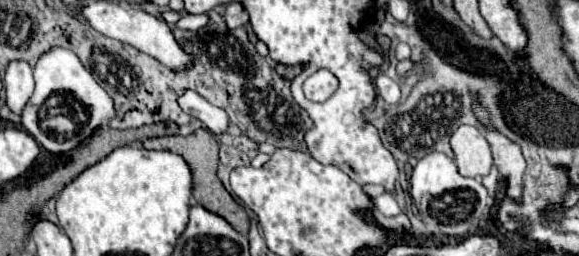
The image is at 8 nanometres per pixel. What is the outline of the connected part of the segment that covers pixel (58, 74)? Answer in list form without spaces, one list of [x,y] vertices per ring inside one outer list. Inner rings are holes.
[[[52,47],[52,49],[48,49],[46,53],[42,53],[40,59],[38,59],[38,63],[34,65],[34,79],[36,79],[36,89],[34,89],[32,97],[28,99],[28,105],[26,105],[26,109],[24,109],[24,113],[22,113],[22,125],[24,125],[24,129],[26,129],[44,149],[48,149],[50,153],[64,153],[64,151],[68,151],[70,147],[76,147],[76,145],[80,143],[78,139],[76,139],[76,141],[58,141],[56,137],[50,137],[48,133],[42,131],[38,113],[40,113],[40,107],[44,105],[44,101],[46,101],[54,91],[72,91],[74,97],[76,97],[76,101],[82,103],[82,105],[88,109],[88,113],[90,113],[90,125],[100,127],[102,121],[110,121],[110,119],[116,117],[112,97],[106,93],[106,89],[100,85],[100,81],[96,81],[96,77],[92,75],[92,71],[82,65],[82,61],[78,59],[78,55],[74,55],[74,51],[70,51],[70,49]]]

